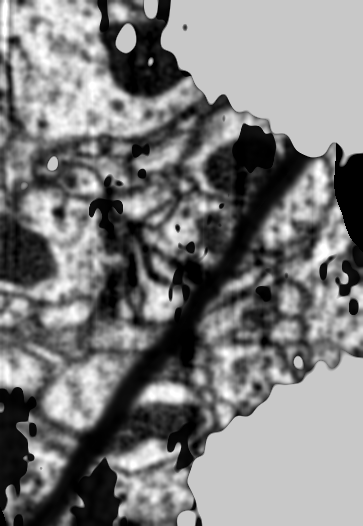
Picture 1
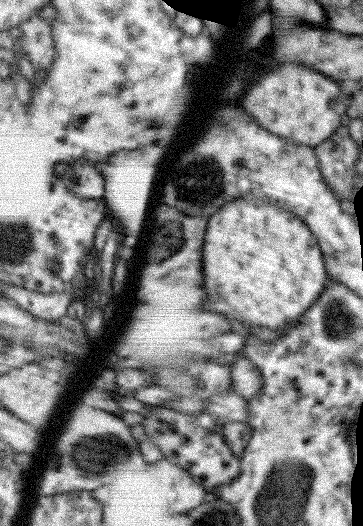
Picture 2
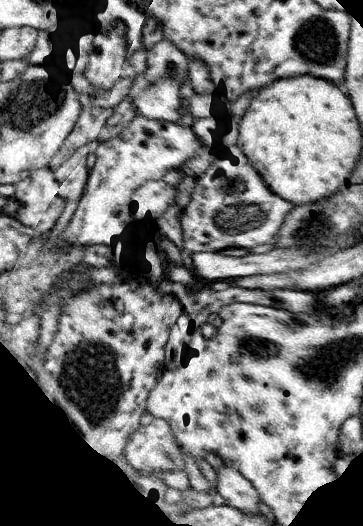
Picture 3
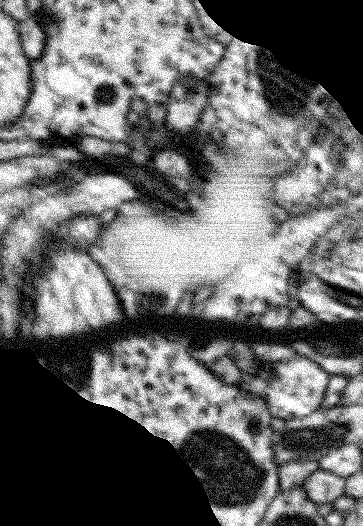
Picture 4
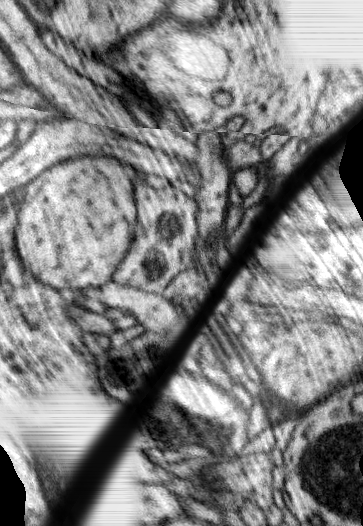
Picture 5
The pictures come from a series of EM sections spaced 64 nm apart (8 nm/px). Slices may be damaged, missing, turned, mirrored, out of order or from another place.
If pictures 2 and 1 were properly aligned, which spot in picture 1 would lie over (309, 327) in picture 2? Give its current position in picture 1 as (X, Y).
(323, 224)

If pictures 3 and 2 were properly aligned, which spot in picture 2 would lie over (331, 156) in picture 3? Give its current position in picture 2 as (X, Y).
(264, 221)

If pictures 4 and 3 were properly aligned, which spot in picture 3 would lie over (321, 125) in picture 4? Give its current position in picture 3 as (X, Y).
(50, 337)

